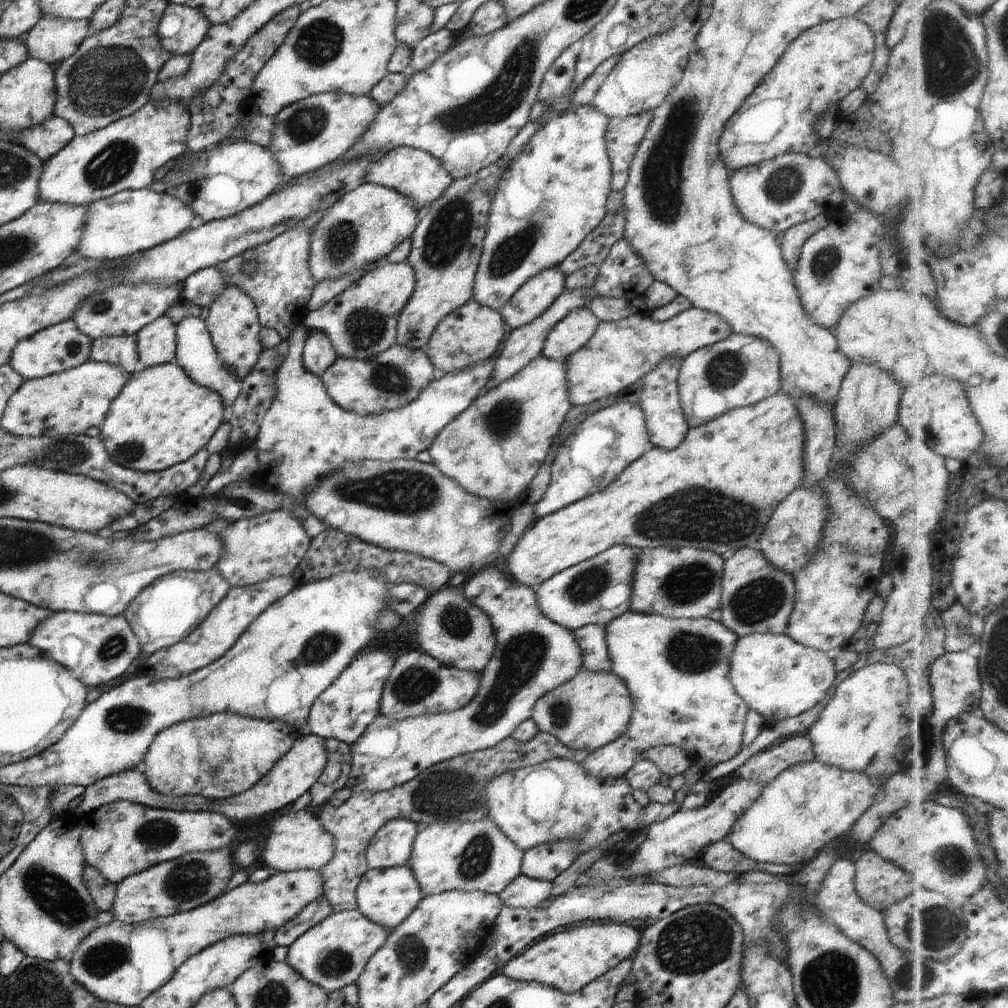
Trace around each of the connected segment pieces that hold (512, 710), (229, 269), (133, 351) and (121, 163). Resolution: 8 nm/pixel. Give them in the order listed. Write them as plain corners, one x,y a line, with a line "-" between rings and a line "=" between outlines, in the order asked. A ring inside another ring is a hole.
496,568
482,569
470,575
462,587
463,595
489,616
496,635
496,650
486,668
481,672
479,687
466,706
455,711
408,717
401,721
378,716
369,724
364,734
351,744
352,766
346,786
353,793
362,791
387,791
406,784
430,766
468,753
492,748
512,736
516,727
532,718
535,702
546,693
572,680
583,668
582,651
573,631
551,621
537,603
533,589
518,581
508,580
=
298,224
270,242
243,252
240,258
234,257
215,266
221,270
229,285
242,289
242,292
254,301
261,326
278,332
282,341
277,346
277,354
282,357
282,361
289,353
286,340
295,325
302,324
315,285
308,264
311,232
312,228
306,231
301,224
-
250,261
253,261
257,267
249,277
245,278
243,267
=
135,335
95,339
89,352
89,360
117,366
130,374
141,368
=
149,99
140,110
130,116
118,119
97,131
82,136
76,135
58,154
51,156
44,163
39,180
40,199
53,203
89,205
120,191
148,189
158,174
182,154
190,152
187,147
190,123
188,106
172,102
170,99

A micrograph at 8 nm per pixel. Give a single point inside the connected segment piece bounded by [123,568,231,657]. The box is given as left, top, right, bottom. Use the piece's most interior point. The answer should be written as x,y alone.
164,613

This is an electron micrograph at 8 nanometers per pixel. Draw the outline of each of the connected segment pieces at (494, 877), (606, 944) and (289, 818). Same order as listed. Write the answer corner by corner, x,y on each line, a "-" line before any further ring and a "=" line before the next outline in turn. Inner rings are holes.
489,818
477,823
439,822
418,831
406,865
417,878
424,897
446,891
482,891
497,895
521,874
524,853
=
625,923
576,924
565,932
553,932
511,958
502,969
502,974
515,981
547,984
565,993
578,992
623,960
632,959
640,939
638,929
=
304,809
298,812
290,811
287,815
276,818
261,848
265,853
268,867
279,871
319,871
333,859
335,840
325,828
322,828
319,819

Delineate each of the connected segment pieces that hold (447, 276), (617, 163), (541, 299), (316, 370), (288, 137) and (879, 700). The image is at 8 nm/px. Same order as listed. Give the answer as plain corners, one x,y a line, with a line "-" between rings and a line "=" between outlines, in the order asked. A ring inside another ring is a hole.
544,110
542,119
526,123
510,141
506,156
494,164
463,179
453,179
442,196
421,212
414,229
411,251
406,262
413,268
414,292
397,318
396,345
421,349
431,337
436,325
451,312
473,300
473,284
488,226
488,213
505,166
524,148
534,133
551,118
=
648,111
623,119
609,119
605,141
612,171
611,190
622,190
626,186
629,166
652,122
652,117
653,112
=
558,268
539,272
526,281
500,310
507,330
531,323
565,291
566,275
=
310,331
303,346
304,368
317,377
330,368
337,359
336,351
327,334
322,331
=
327,92
288,105
275,116
275,128
268,150
273,152
286,179
317,171
340,160
369,129
382,108
370,95
=
874,663
871,665
866,665
856,672
853,672
847,678
845,678
836,688
834,696
828,701
822,712
820,713
816,722
806,731
805,735
809,738
811,742
815,759
817,761
823,762
824,764
835,766
841,768
845,771
856,771
863,772
865,775
878,776
886,775
891,776
896,773
900,773
903,770
915,770
917,768
925,769
926,766
930,763
932,759
932,743
930,735
930,726
929,721
926,720
928,713
925,712
924,708
926,704
922,705
922,710
916,710
915,706
912,704
911,700
908,700
909,697
909,684
902,669
899,669
897,666
888,664
888,663

